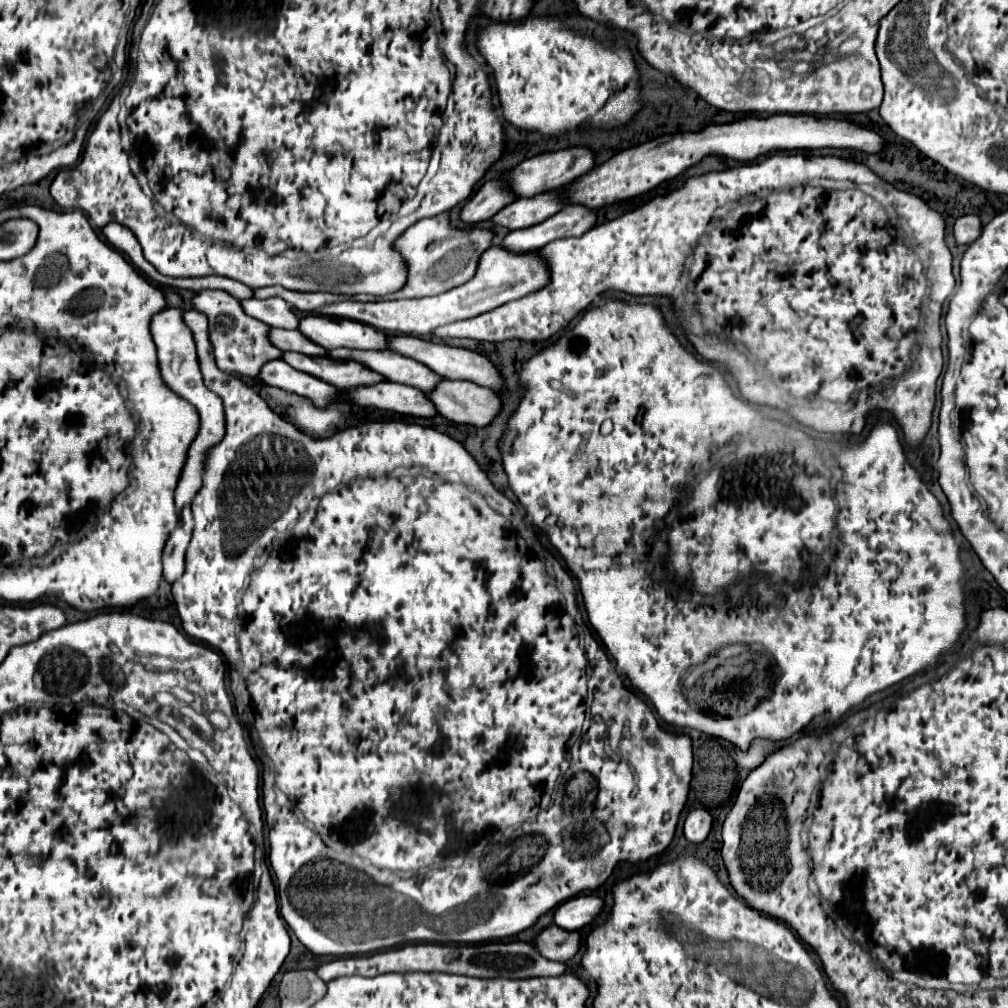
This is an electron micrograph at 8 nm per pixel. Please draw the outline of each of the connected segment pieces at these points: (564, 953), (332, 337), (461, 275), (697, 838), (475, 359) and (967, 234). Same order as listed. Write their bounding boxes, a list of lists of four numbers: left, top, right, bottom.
[[534,924,580,962],[298,316,386,350],[384,212,492,300],[684,808,712,844],[388,336,504,390],[954,214,982,244]]

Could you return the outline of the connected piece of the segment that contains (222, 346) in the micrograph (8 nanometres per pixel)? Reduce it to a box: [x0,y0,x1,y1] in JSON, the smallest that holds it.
[192,290,282,378]

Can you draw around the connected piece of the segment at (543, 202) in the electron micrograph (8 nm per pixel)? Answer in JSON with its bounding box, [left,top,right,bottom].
[492,192,562,230]

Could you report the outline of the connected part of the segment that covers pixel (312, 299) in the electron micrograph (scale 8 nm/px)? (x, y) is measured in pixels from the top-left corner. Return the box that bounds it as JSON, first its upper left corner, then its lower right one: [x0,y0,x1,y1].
[254,286,362,312]

